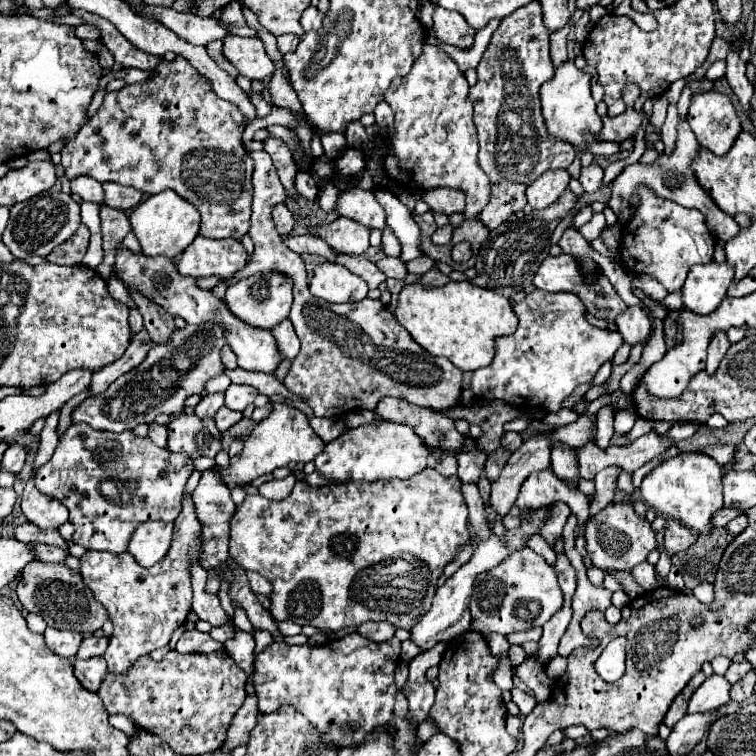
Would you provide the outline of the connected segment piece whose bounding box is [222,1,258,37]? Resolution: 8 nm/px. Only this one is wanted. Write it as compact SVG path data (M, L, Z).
M232 1L230 5L226 5L223 8L222 21L230 27L230 33L234 33L234 35L240 35L240 37L258 37L258 31L246 25L240 1Z

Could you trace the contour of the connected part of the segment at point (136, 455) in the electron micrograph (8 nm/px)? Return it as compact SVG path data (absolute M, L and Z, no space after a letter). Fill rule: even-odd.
M74 423L58 439L58 447L48 463L34 471L34 487L64 503L70 511L70 523L74 525L74 543L96 549L122 553L128 549L132 531L140 521L174 521L180 513L180 499L184 485L192 475L192 459L184 453L172 453L168 449L156 447L148 437L138 437L134 431L106 433L90 429L90 425Z

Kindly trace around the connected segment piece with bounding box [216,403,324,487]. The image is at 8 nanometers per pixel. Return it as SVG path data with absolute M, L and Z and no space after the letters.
M272 403L272 411L266 419L262 419L260 423L256 423L254 431L250 433L250 437L244 443L244 449L238 457L230 459L230 467L228 469L220 469L216 467L216 471L222 475L222 481L228 487L234 485L248 485L252 479L264 475L264 473L272 473L276 467L286 467L288 463L306 463L306 461L314 461L314 457L324 449L324 441L314 433L314 429L308 423L308 417L288 405L288 403Z

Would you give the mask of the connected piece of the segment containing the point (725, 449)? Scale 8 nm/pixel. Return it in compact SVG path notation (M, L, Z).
M710 445L704 449L704 453L710 455L712 459L716 459L720 465L724 465L736 457L736 449L732 445Z

